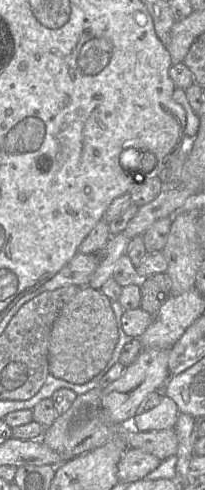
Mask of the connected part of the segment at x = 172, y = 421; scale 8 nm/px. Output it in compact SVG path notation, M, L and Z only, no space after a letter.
M168 396L150 410L140 410L132 419L131 427L137 431L174 428L179 415L177 404Z

